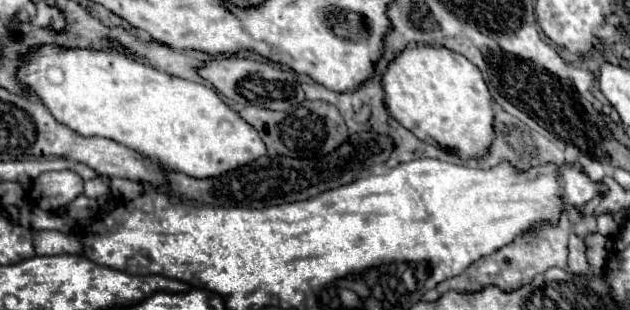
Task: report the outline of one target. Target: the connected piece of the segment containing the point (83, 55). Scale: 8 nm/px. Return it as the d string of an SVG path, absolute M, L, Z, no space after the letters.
M38 45L20 57L16 77L28 87L34 99L42 101L52 117L82 137L106 137L126 145L138 153L158 157L170 169L194 179L208 179L238 169L266 153L266 147L236 111L232 111L214 89L200 83L170 77L150 65L144 65L118 51L102 51L92 47Z

